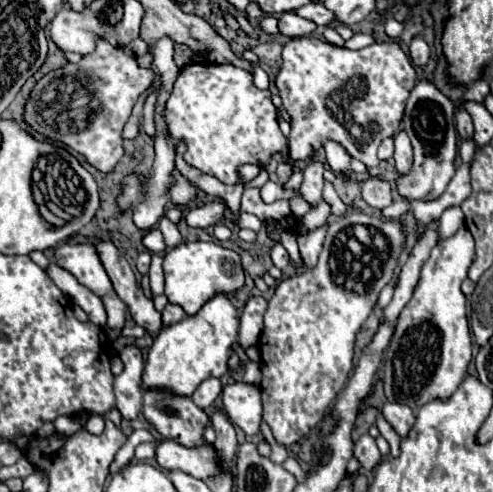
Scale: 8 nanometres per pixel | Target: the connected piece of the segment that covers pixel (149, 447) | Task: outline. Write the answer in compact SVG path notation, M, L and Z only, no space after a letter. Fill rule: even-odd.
M151 441L151 443L141 443L141 445L137 445L135 457L137 457L137 459L153 459L155 453L157 453L159 443L161 443L161 441Z

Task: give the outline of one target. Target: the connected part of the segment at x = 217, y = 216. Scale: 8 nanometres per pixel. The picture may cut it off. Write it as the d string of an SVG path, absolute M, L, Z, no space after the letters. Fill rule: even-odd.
M213 199L209 201L207 205L203 207L197 207L197 209L191 209L185 217L187 225L191 227L211 227L211 225L217 225L223 215L225 215L225 201L223 199Z

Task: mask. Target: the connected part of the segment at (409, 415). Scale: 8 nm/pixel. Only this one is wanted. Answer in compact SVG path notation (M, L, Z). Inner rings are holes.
M385 403L381 413L393 425L393 429L399 433L399 437L405 437L409 433L411 425L415 423L415 415L413 415L411 407L401 405L401 403Z

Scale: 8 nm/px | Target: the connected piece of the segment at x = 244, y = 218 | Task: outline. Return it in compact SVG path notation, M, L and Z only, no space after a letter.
M241 213L239 227L241 229L253 229L257 233L261 229L261 221L255 215L251 215L251 213Z

